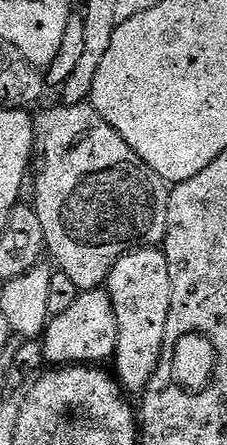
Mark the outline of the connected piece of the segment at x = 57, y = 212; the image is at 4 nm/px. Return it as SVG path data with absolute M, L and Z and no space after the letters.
M92 102L56 106L50 111L39 112L33 119L33 134L36 146L39 148L39 159L41 155L41 172L37 175L37 192L34 193L33 199L31 198L31 203L39 213L39 225L43 225L45 245L48 254L50 256L53 254L52 262L55 264L56 270L67 273L67 277L71 277L71 281L75 281L78 292L96 291L108 280L111 269L126 253L139 247L155 247L164 244L170 188L165 180L159 177L159 173L155 173L155 169L151 169L151 165L144 163L139 157L139 153L135 153L135 149L131 149L131 145L127 145L127 141L123 141L123 137L119 137L119 133L115 133L115 129L111 129L111 125L107 125L107 121L103 121L103 117L94 109Z

